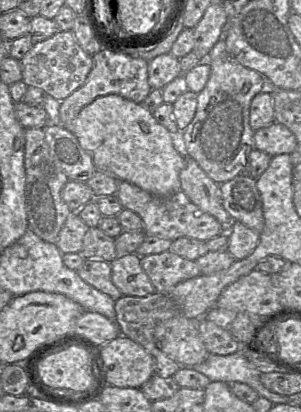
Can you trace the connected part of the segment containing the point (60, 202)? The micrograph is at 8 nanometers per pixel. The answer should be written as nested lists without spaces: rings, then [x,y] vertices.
[[[44,128],[25,129],[24,166],[26,173],[25,209],[27,229],[44,241],[56,245],[58,234],[67,217],[72,213],[61,195],[61,191],[69,179],[51,154],[45,140]]]

